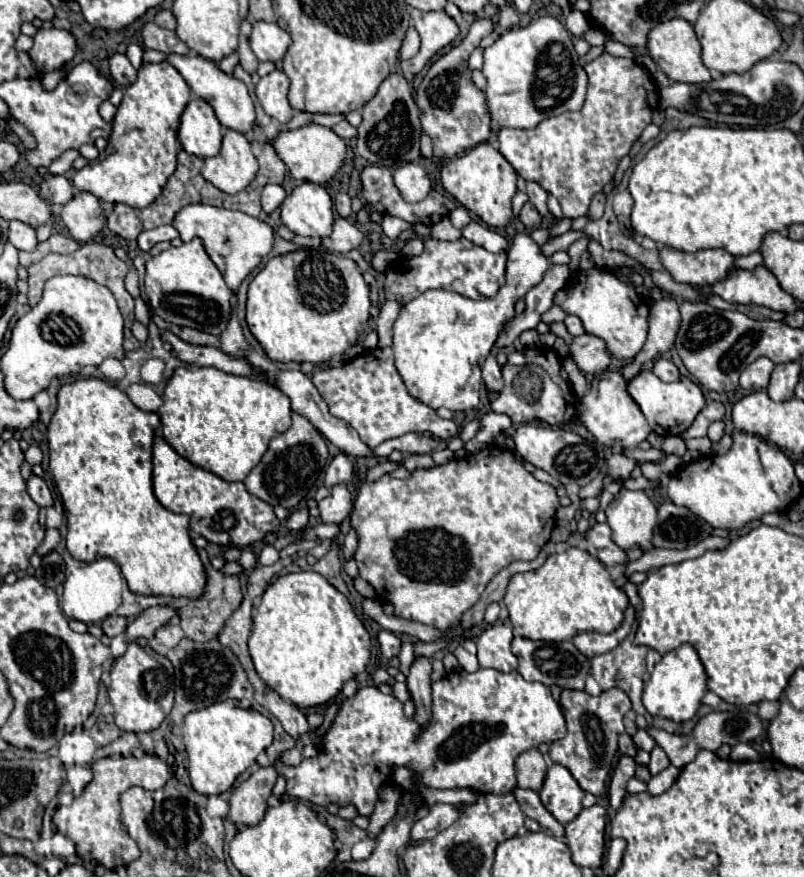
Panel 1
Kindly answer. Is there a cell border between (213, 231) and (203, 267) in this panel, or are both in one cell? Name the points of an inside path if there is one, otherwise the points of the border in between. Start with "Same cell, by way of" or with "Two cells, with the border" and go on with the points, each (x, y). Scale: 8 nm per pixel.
Two cells, with the border (184, 243), (189, 243), (193, 238), (202, 240), (208, 257), (212, 259), (214, 265), (220, 270), (226, 285), (232, 291), (231, 306), (234, 311)

